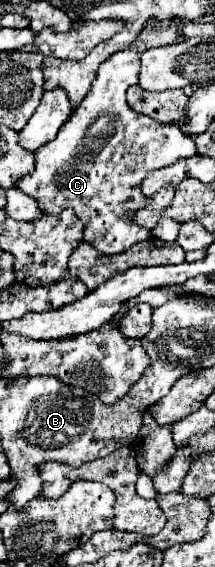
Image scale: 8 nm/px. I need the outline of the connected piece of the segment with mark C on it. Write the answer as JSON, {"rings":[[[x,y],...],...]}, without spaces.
{"rings":[[[172,21],[166,29],[146,25],[134,45],[108,57],[100,65],[82,105],[78,105],[74,115],[62,125],[56,139],[38,149],[34,173],[16,183],[18,189],[38,201],[44,213],[74,209],[84,223],[84,241],[106,255],[122,253],[150,237],[146,227],[132,223],[124,215],[146,203],[146,195],[140,191],[146,173],[198,153],[190,135],[184,135],[172,125],[162,125],[146,115],[138,115],[126,103],[126,89],[138,83],[140,53],[150,47],[176,43],[180,39],[180,27],[182,21]]]}

